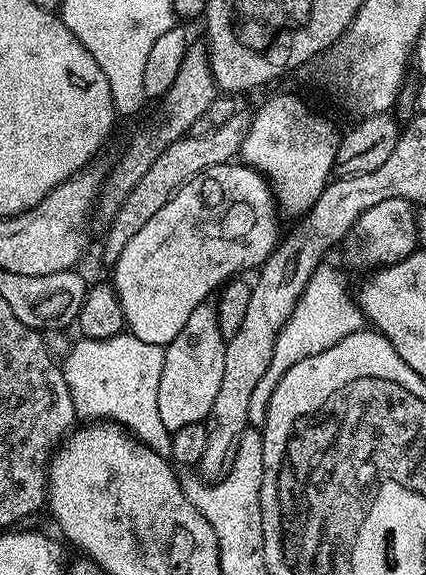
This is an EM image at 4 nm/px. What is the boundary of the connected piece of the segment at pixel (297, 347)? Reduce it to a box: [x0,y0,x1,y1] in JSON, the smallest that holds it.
[247,267,365,427]

